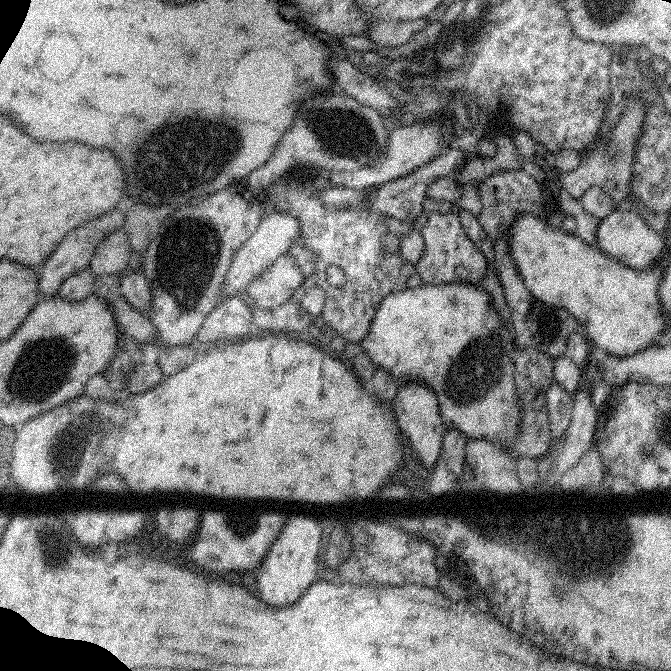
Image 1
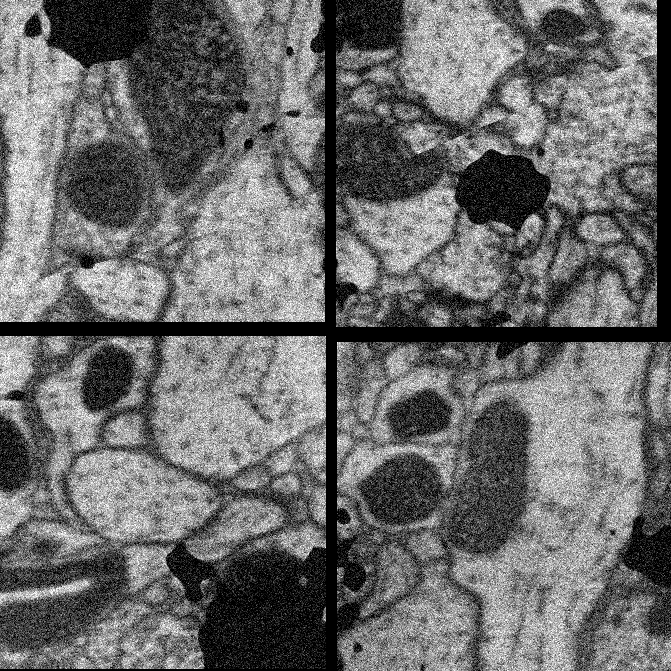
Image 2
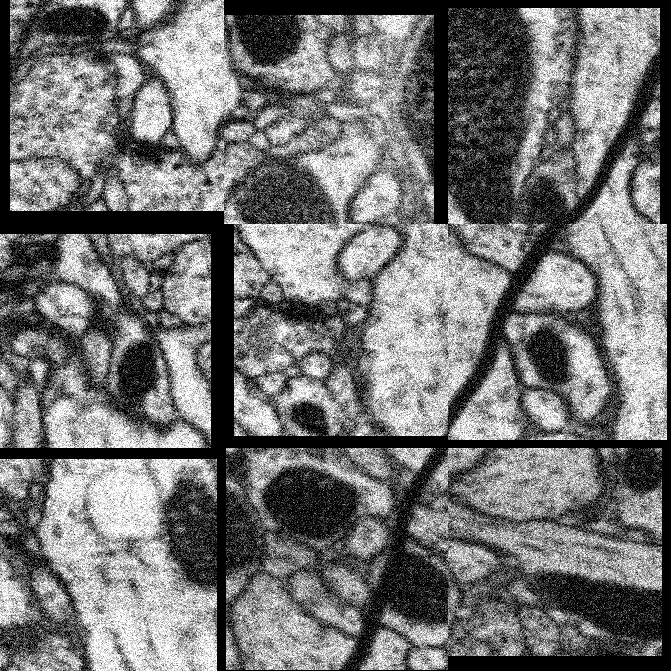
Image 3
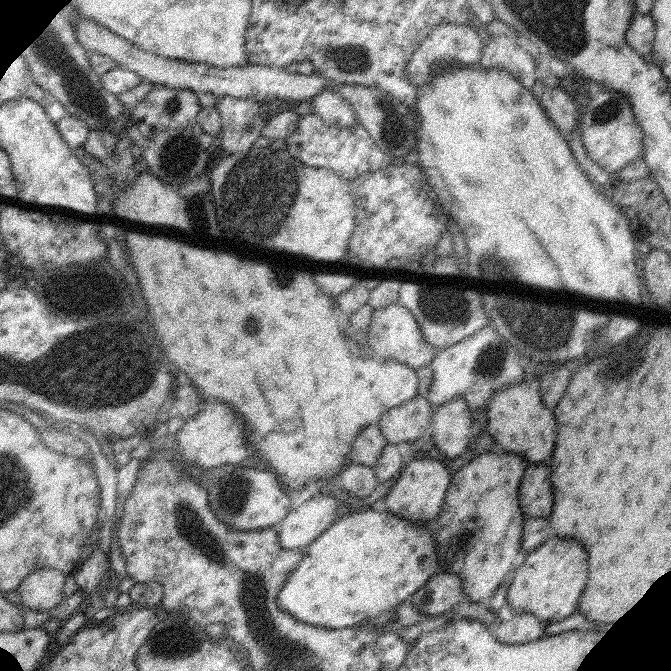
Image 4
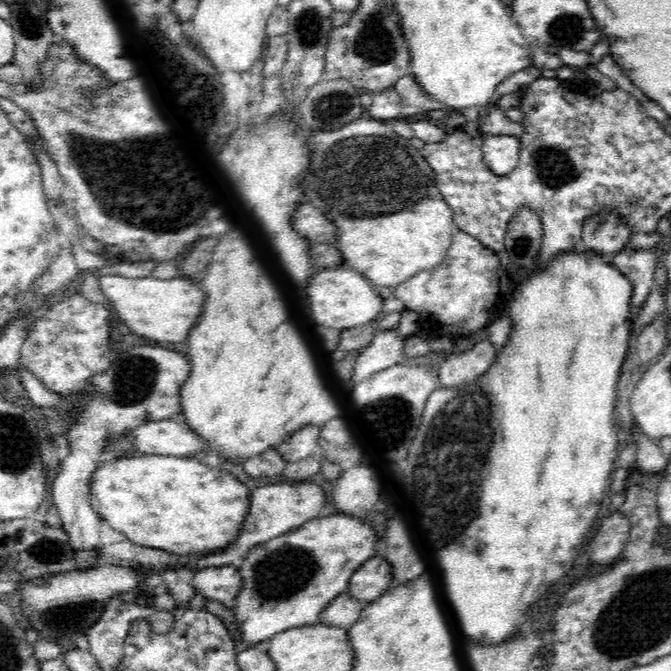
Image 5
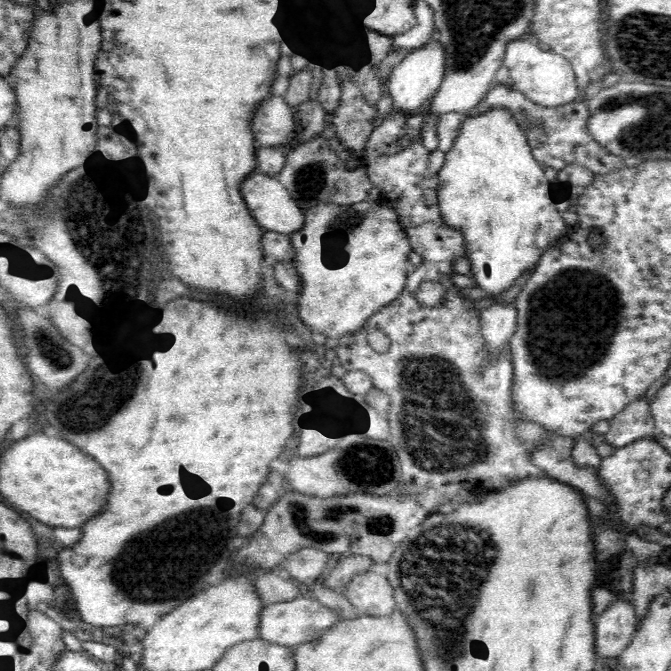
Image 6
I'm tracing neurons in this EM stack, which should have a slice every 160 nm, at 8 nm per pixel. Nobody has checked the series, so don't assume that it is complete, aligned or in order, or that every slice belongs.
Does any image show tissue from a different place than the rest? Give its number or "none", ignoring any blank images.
none

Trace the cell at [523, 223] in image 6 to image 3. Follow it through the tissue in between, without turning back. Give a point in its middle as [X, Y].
[206, 54]

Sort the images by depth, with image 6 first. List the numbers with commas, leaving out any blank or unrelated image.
6, 1, 3, 2, 5, 4

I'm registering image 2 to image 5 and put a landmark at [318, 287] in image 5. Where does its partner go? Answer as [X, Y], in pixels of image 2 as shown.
[344, 261]

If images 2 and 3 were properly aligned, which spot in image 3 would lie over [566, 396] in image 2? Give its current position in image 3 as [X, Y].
[116, 411]

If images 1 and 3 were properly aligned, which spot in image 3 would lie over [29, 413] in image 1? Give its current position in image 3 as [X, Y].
[457, 581]

